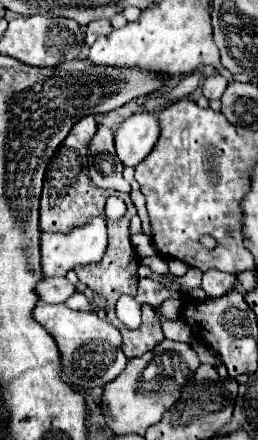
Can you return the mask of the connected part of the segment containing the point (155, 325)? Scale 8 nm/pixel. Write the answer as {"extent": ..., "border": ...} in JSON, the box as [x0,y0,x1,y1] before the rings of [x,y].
{"extent":[105,305,165,359],"border":[[[141,305],[141,311],[143,311],[143,323],[141,323],[139,329],[125,327],[117,319],[115,311],[105,311],[107,313],[107,321],[111,325],[115,325],[121,331],[121,335],[123,335],[123,353],[127,355],[127,359],[141,357],[143,353],[147,353],[149,349],[153,349],[157,343],[161,343],[165,339],[163,331],[161,331],[161,321],[155,315],[153,307]]]}

